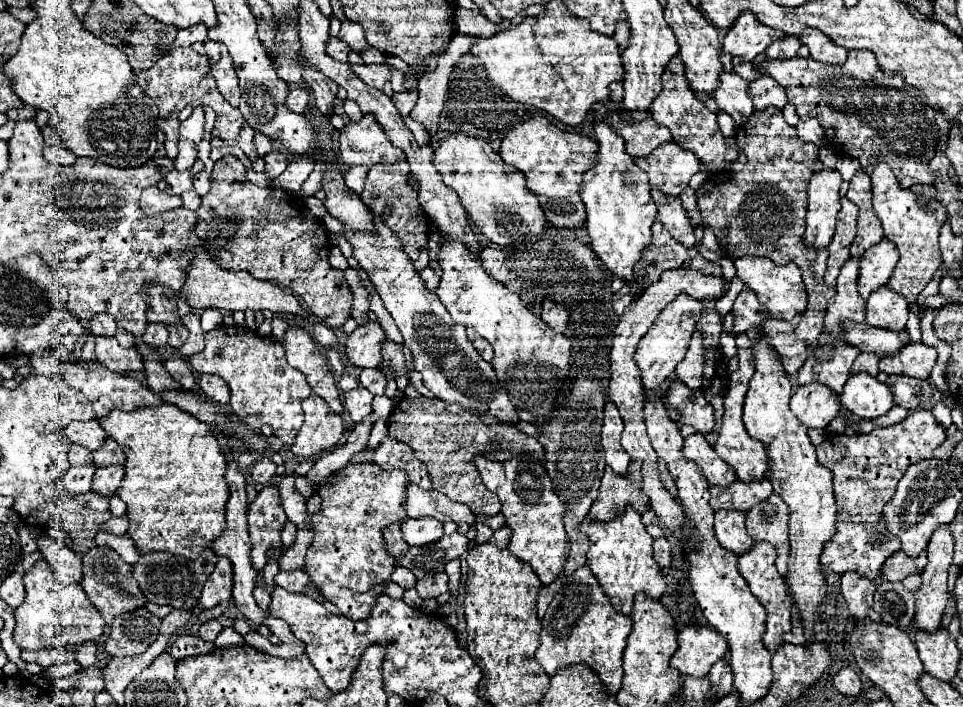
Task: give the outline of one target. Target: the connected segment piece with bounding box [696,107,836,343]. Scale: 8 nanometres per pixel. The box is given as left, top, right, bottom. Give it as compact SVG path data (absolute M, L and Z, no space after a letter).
M774 107L756 111L740 125L736 129L736 143L748 163L740 173L734 173L728 183L706 181L696 191L702 225L710 225L714 235L728 243L734 257L768 257L776 265L796 263L800 267L808 291L808 305L794 333L800 341L814 343L824 331L826 303L836 293L834 287L824 283L828 249L808 249L802 237L806 227L806 185L814 173L812 165L816 163L818 147L800 141L796 129L786 125L782 113Z

